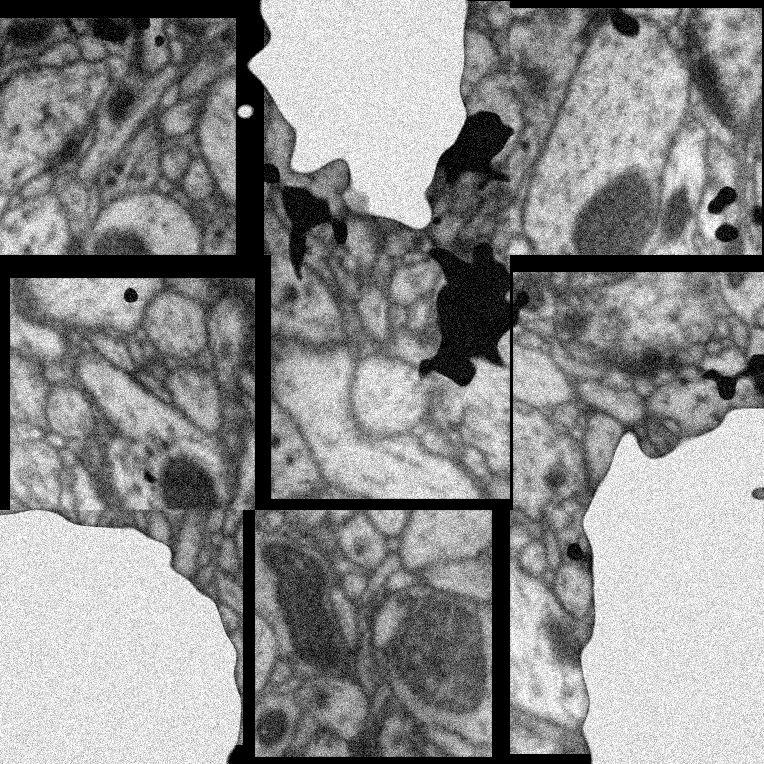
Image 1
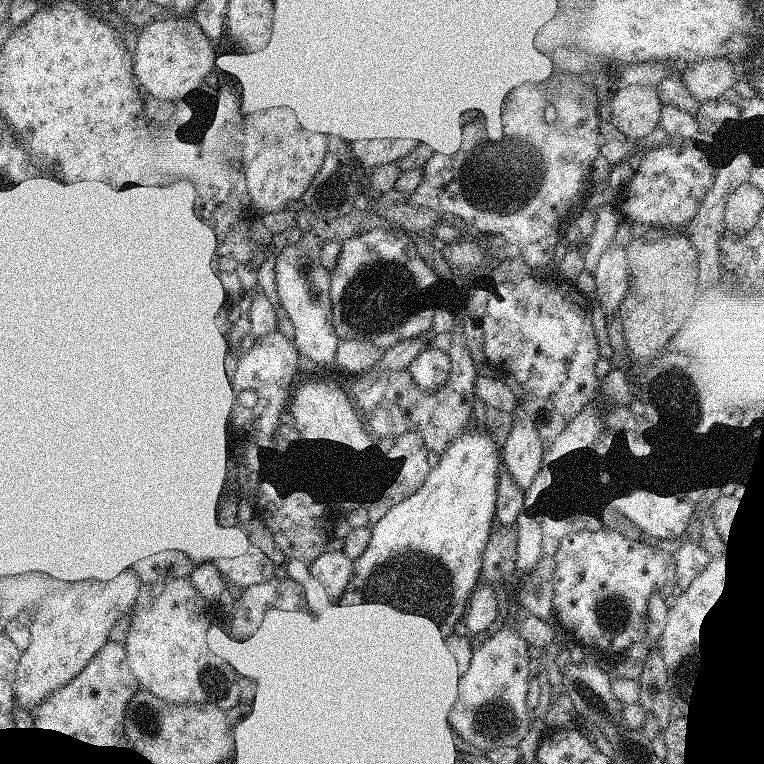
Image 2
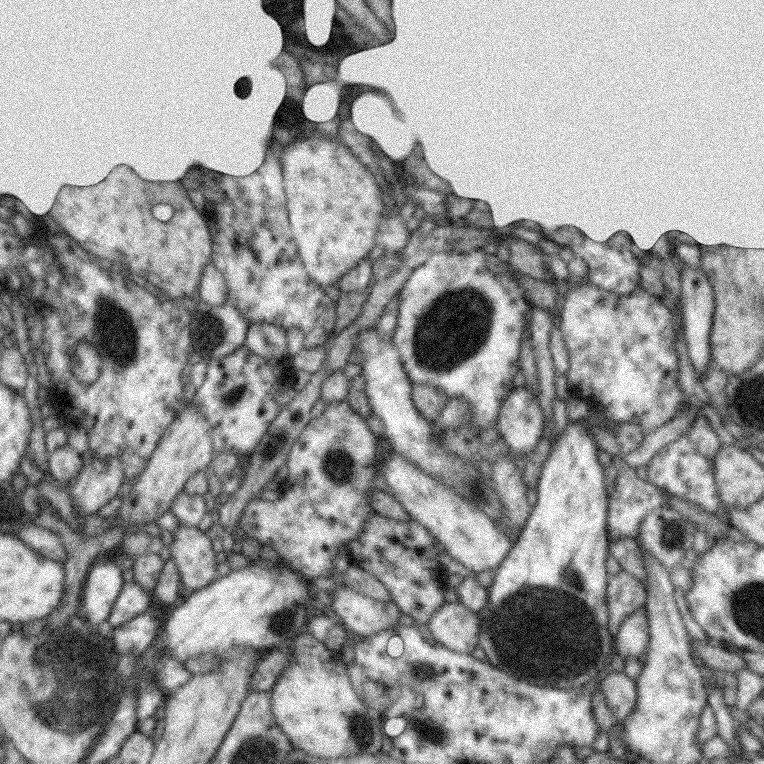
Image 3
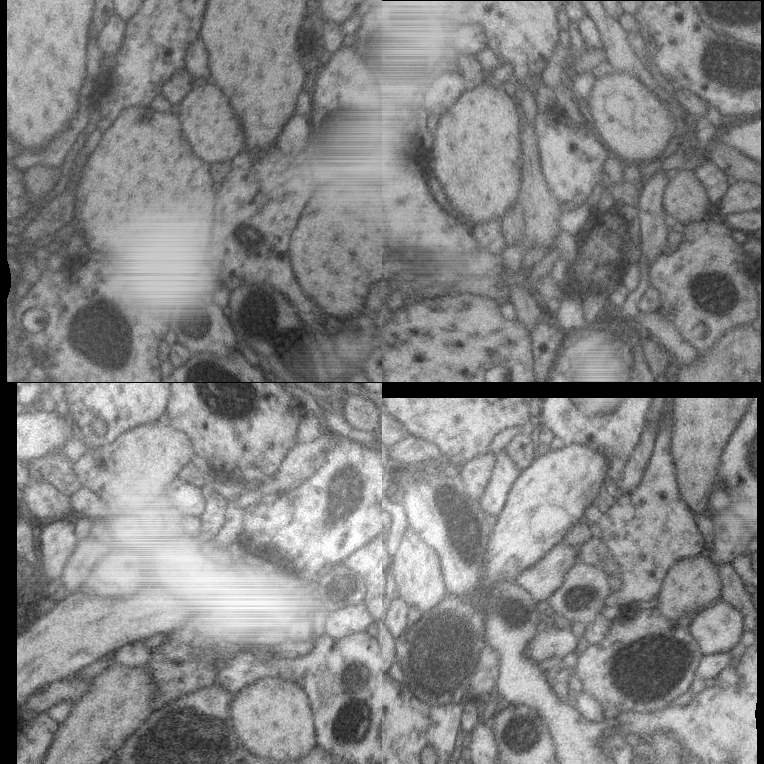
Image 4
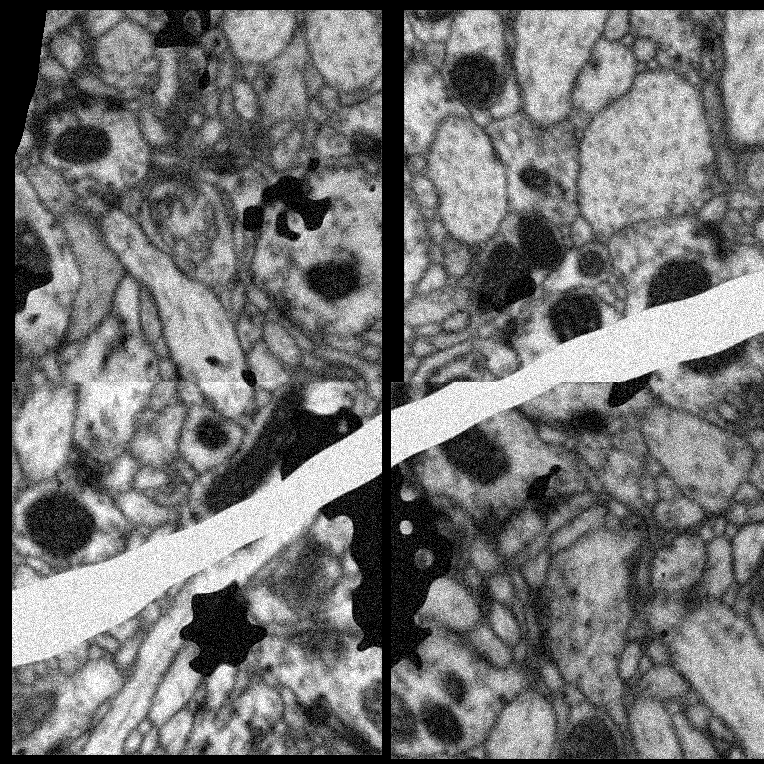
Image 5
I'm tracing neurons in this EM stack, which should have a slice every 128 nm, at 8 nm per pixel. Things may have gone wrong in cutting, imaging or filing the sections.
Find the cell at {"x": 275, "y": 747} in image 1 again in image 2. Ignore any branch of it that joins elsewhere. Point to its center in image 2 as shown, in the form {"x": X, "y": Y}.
{"x": 181, "y": 743}

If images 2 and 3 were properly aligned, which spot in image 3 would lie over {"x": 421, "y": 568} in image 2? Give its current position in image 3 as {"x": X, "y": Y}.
{"x": 554, "y": 611}

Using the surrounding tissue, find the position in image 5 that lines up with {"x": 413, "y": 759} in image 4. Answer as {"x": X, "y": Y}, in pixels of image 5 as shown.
{"x": 310, "y": 694}

